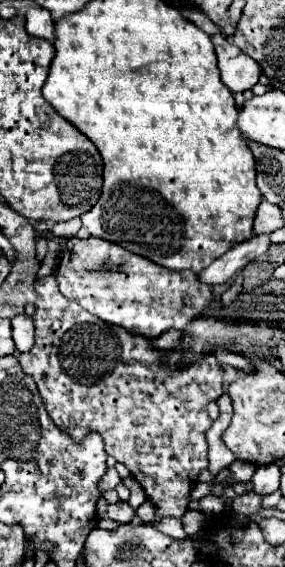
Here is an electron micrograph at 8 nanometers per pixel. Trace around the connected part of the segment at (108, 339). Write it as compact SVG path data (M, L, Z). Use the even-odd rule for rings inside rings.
M54 276L40 278L34 286L38 293L33 316L36 344L30 352L20 354L18 362L24 374L34 378L48 416L74 442L82 442L86 432L98 432L104 440L106 454L114 456L130 470L130 476L142 486L148 502L156 508L154 520L182 518L188 510L188 496L200 470L208 468L208 444L204 434L212 426L212 420L206 412L206 404L224 394L224 370L214 356L200 356L200 360L188 368L170 370L160 364L164 352L154 350L150 340L134 336L120 326L106 324L88 314L80 304L68 302L60 294Z

